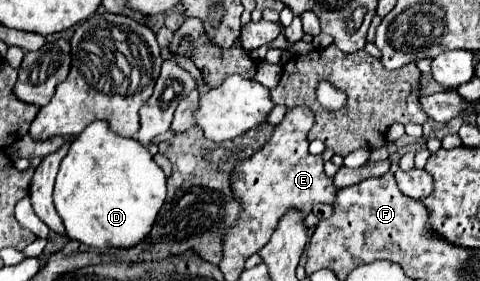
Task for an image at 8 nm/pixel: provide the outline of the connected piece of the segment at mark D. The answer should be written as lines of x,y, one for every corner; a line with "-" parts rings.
92,121
70,145
68,155
60,163
60,171
54,185
54,207
62,217
66,227
66,235
76,239
88,247
132,247
132,243
140,243
166,199
166,177
164,171
156,165
146,147
142,147
136,139
120,137
110,129
106,121

